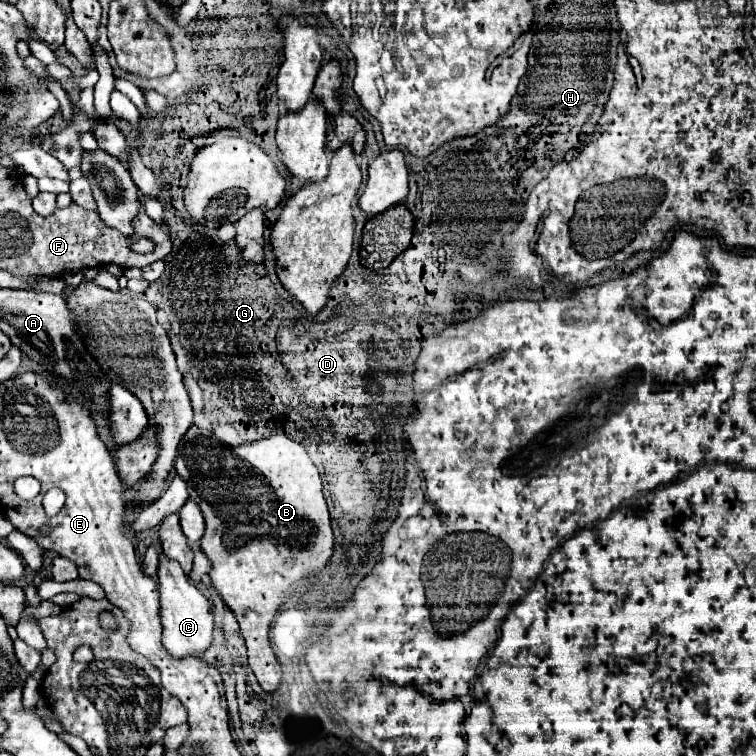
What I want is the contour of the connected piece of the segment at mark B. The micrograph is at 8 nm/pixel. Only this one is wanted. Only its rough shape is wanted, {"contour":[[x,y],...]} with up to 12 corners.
{"contour":[[191,426],[175,472],[263,690],[269,624],[325,568],[321,476],[283,434],[231,448]]}

